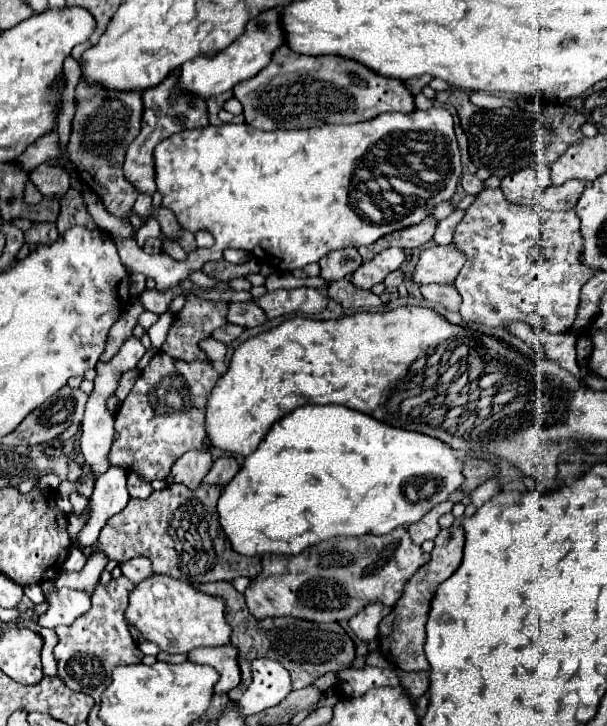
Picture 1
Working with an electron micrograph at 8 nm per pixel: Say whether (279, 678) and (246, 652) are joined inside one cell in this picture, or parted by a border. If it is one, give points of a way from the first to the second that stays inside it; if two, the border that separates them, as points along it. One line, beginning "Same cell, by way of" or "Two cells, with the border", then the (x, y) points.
Two cells, with the border (237, 701), (251, 684), (251, 661), (259, 657), (277, 660), (284, 666), (290, 673), (293, 690)

